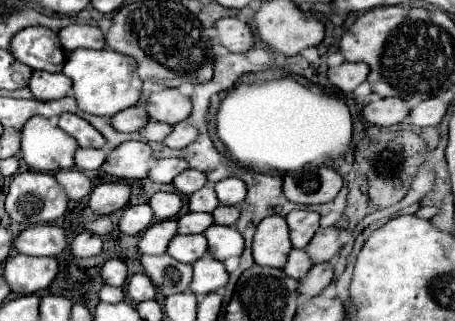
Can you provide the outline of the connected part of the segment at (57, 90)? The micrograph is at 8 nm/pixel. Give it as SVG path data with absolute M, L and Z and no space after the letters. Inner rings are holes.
M33 72L29 90L33 94L71 94L71 80L65 74L51 74L51 72Z

